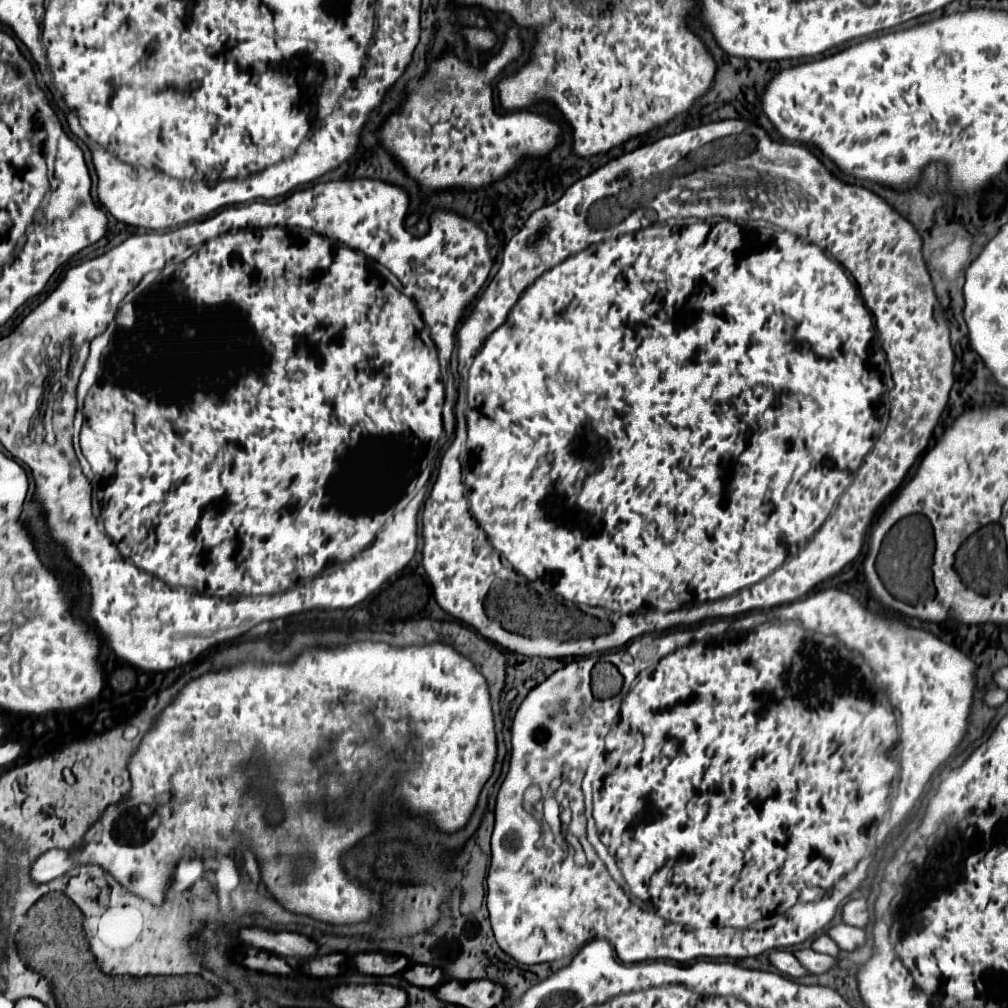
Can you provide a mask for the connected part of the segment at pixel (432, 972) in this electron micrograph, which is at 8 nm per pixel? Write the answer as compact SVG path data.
M410 965L400 975L408 983L418 985L418 987L426 987L426 989L434 989L434 987L438 987L438 985L444 983L444 973L440 969L426 967L426 965Z

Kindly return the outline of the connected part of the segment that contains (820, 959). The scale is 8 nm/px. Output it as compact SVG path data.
M812 949L796 951L796 959L800 959L800 965L804 965L804 967L808 969L808 973L826 973L826 971L832 969L834 963L836 963L834 957L816 953L816 951L812 951Z

